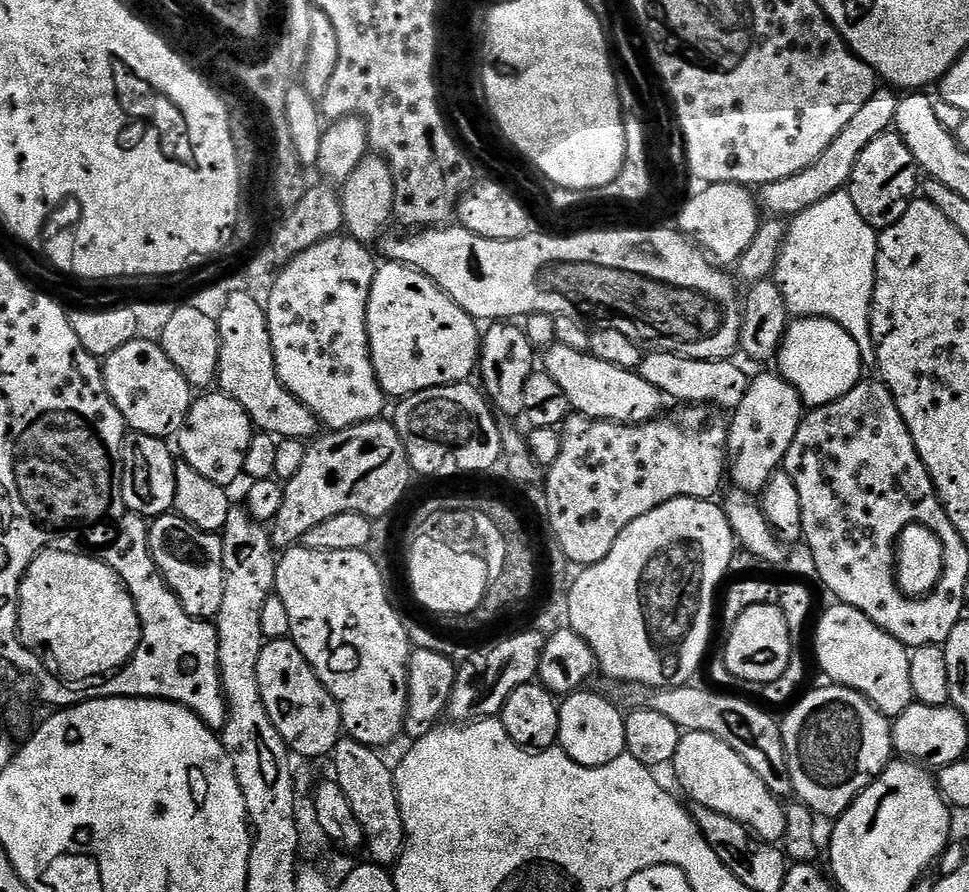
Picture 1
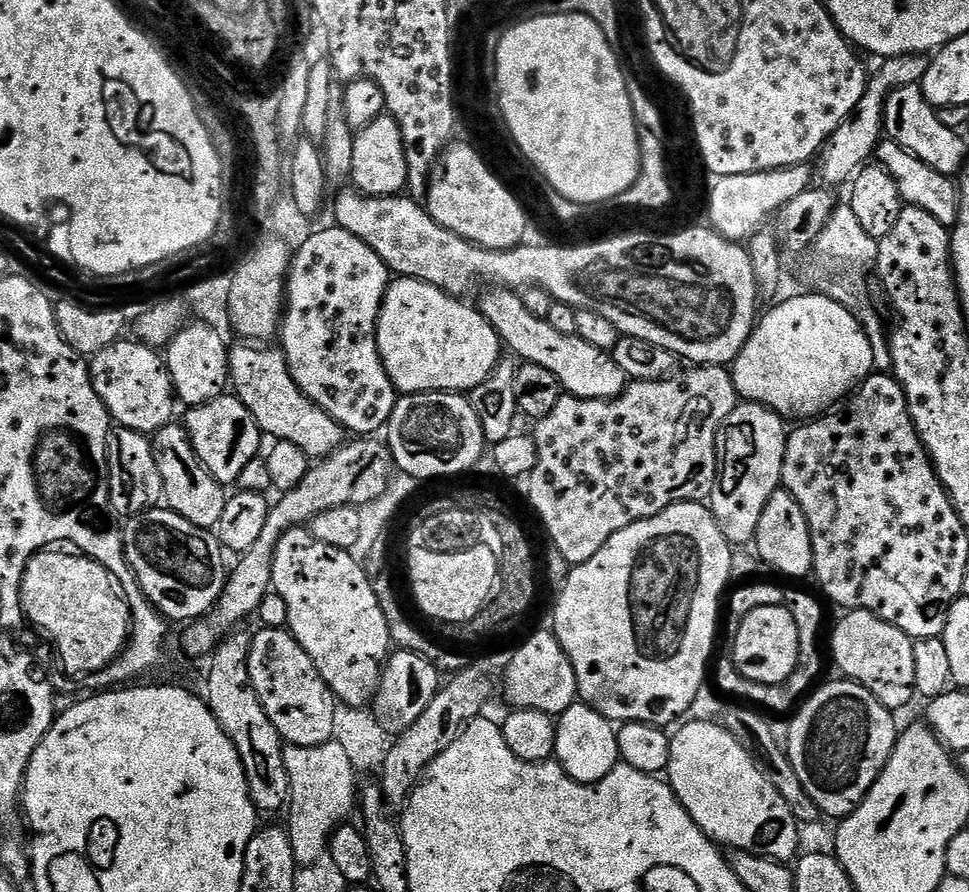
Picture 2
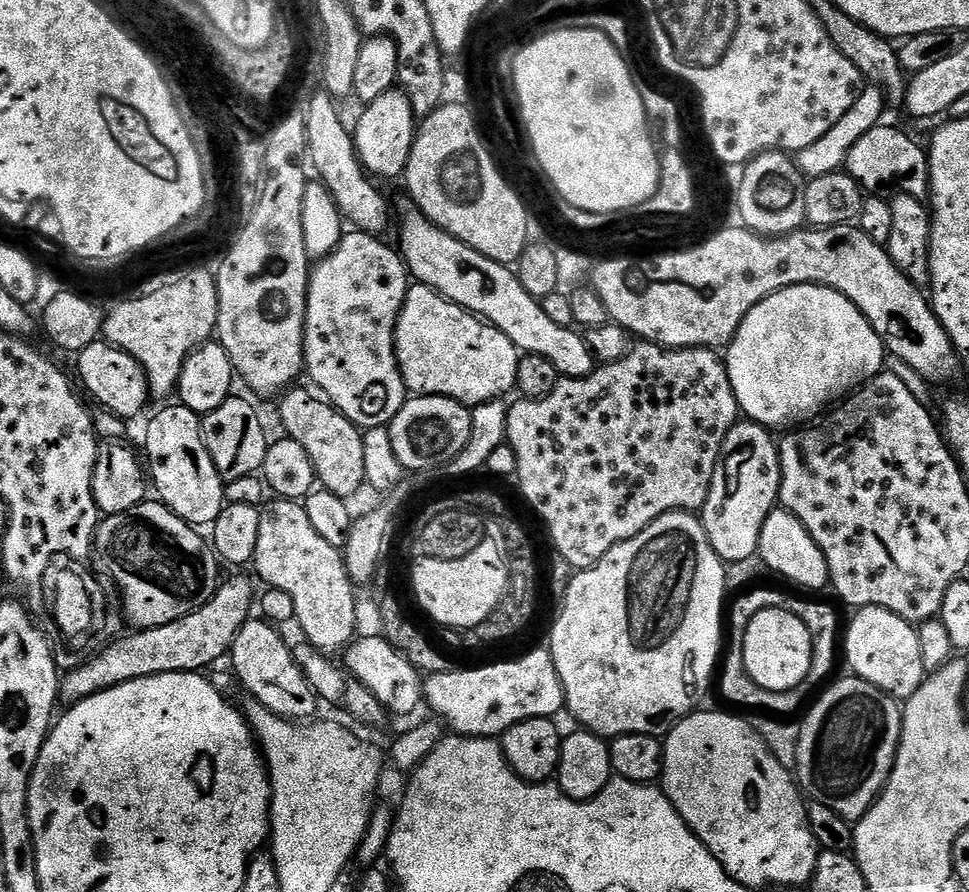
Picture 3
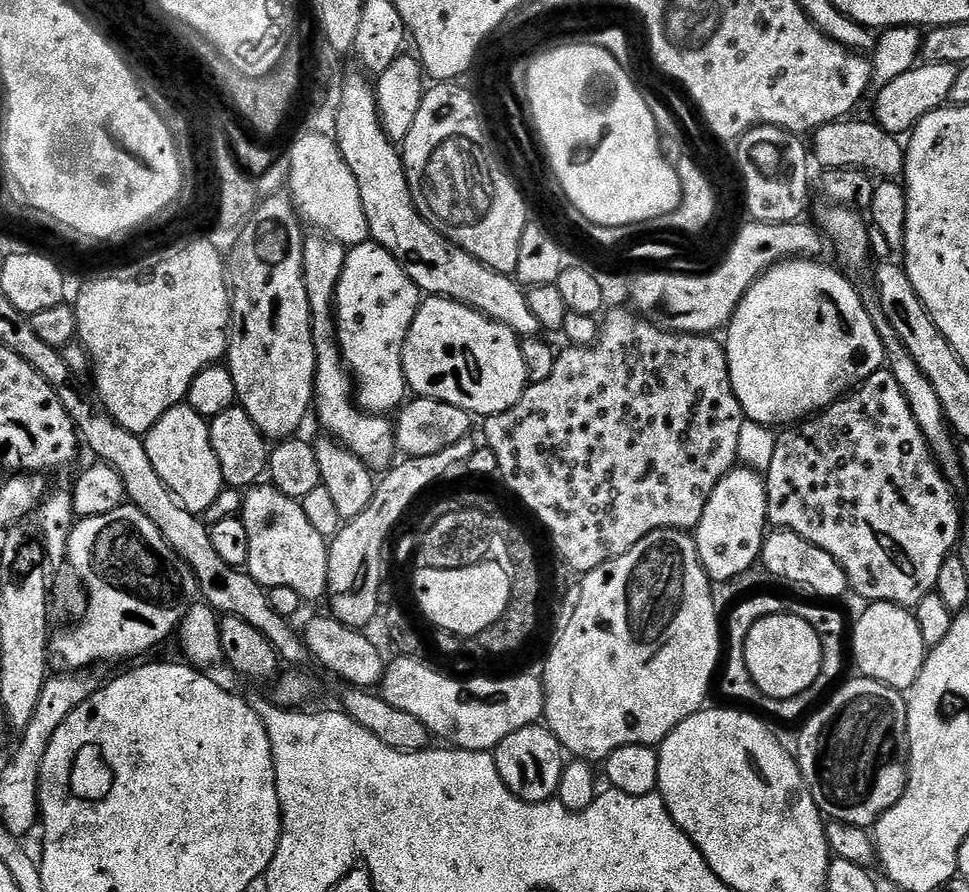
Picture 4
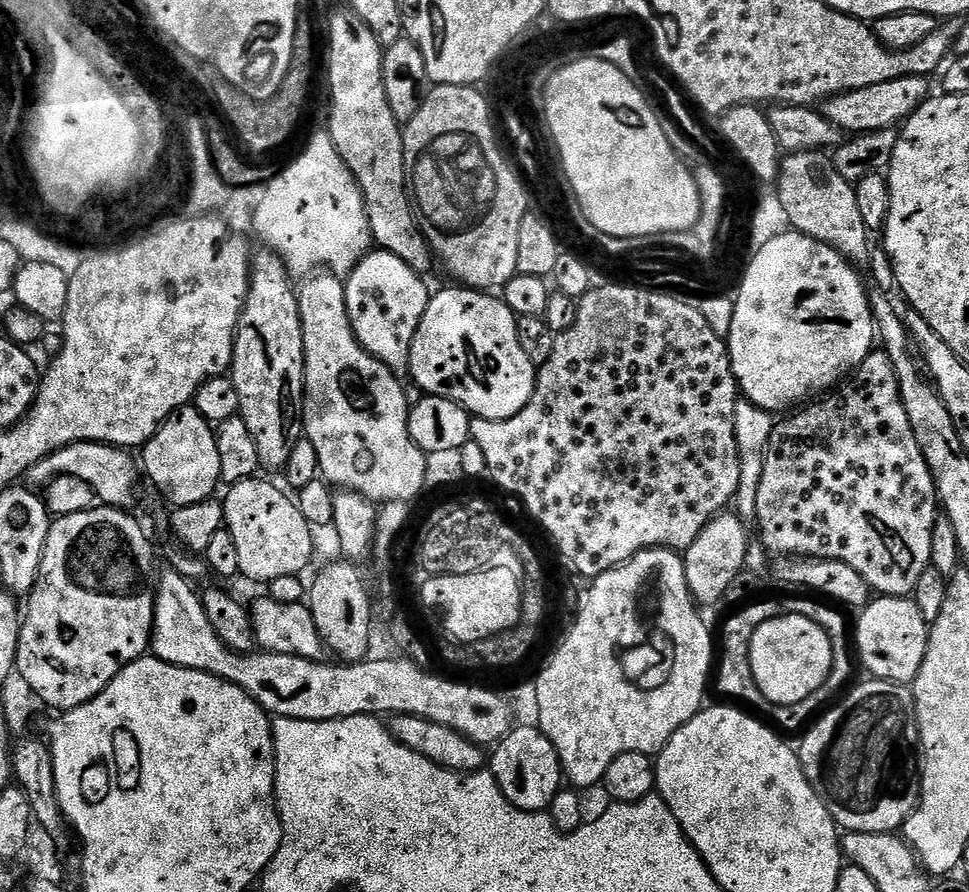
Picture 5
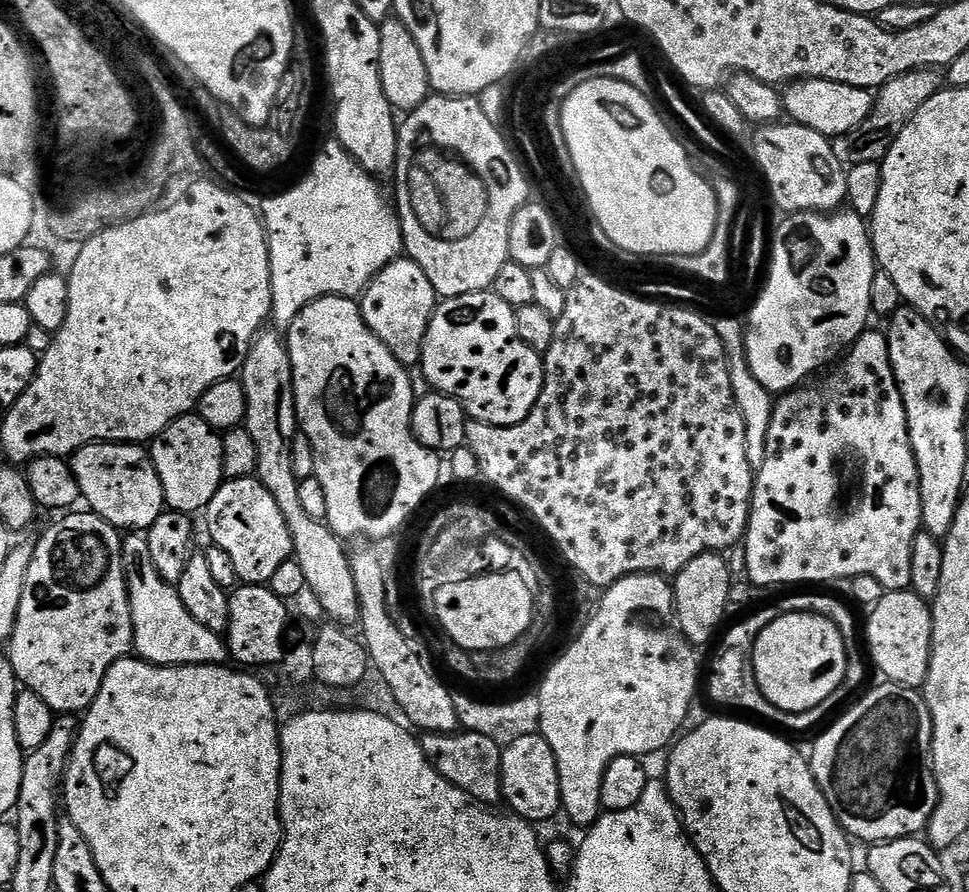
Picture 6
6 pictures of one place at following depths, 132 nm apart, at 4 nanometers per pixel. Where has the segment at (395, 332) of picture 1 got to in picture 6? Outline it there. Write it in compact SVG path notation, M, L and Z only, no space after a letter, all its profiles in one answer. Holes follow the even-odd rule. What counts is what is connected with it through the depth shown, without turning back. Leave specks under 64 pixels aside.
M491 290L441 299L437 303L436 312L426 330L419 367L424 368L424 376L432 383L431 387L459 400L471 419L494 426L514 426L525 420L538 402L538 394L544 385L544 361L541 353L530 350L530 346L518 338L515 317L516 309L502 302L502 298Z

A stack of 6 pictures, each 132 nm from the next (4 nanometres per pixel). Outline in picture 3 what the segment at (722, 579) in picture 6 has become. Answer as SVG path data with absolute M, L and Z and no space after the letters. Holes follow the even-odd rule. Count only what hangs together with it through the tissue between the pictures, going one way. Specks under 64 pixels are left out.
M737 422L722 442L720 461L716 464L702 509L702 523L710 546L725 565L759 553L762 526L773 508L777 507L780 498L780 450L772 436L773 433L760 424Z

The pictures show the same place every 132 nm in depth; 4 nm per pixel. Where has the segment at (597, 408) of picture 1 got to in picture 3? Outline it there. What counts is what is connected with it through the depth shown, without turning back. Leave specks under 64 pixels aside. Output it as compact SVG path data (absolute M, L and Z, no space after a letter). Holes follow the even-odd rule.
M403 198L394 208L400 211L400 244L398 251L404 258L411 279L433 288L452 304L465 308L481 320L493 324L521 353L533 352L553 364L561 377L582 378L591 374L594 357L587 339L575 327L557 326L522 286L515 271L507 264L499 264L454 239L450 233L437 228L420 213L420 207L411 198Z

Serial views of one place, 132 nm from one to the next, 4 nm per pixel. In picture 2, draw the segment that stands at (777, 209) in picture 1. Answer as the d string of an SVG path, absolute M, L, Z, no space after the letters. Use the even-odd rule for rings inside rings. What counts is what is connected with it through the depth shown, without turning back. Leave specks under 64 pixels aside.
M927 55L915 56L890 56L883 61L884 64L875 73L871 73L868 88L862 94L862 102L838 126L838 130L832 135L832 139L824 145L819 153L820 172L818 168L818 180L821 185L833 190L839 189L839 184L847 185L855 177L861 168L865 167L875 157L876 148L884 136L884 103L888 95L902 86L919 84L924 79L930 60Z

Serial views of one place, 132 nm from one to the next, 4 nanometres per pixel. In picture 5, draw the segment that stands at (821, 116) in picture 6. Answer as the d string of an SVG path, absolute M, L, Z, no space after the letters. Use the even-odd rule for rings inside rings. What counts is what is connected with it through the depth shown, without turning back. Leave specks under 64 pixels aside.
M903 76L890 82L878 82L878 86L866 86L862 90L843 92L823 101L824 117L834 122L844 134L859 134L862 132L881 132L884 128L896 128L929 99L929 81L922 76Z

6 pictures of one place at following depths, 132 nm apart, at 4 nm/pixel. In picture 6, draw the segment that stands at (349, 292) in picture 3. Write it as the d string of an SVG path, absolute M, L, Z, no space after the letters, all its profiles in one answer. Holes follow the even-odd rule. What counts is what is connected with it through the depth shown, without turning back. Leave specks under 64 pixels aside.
M401 258L390 262L376 275L359 297L360 313L370 330L405 366L419 365L426 330L436 312L438 297L430 278L412 260Z

